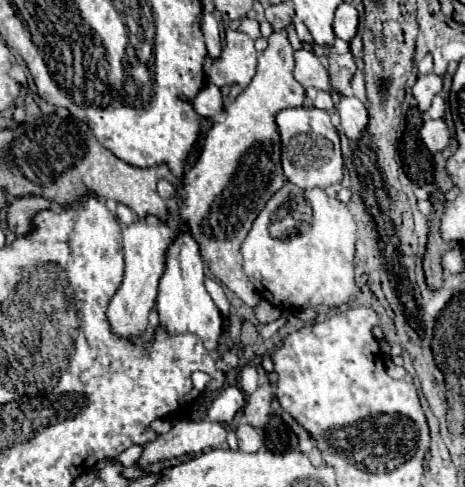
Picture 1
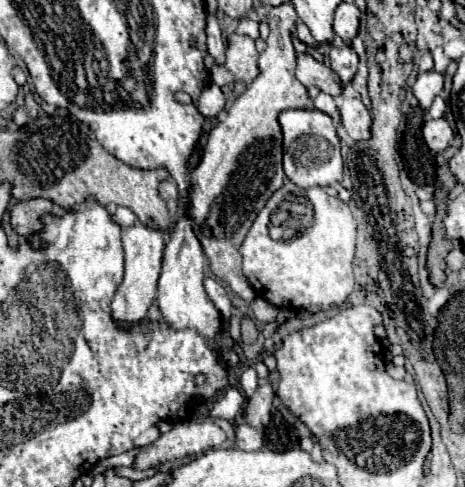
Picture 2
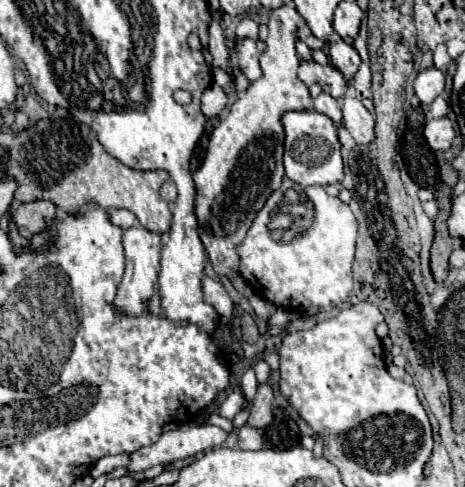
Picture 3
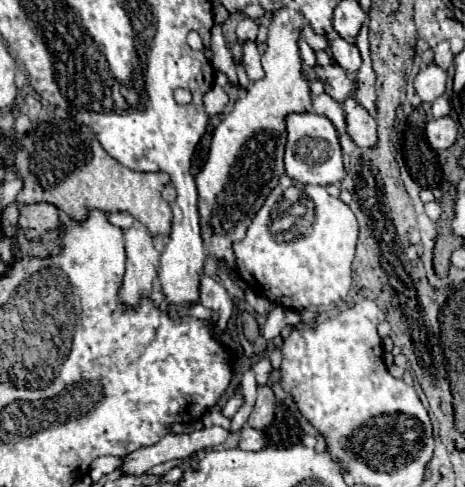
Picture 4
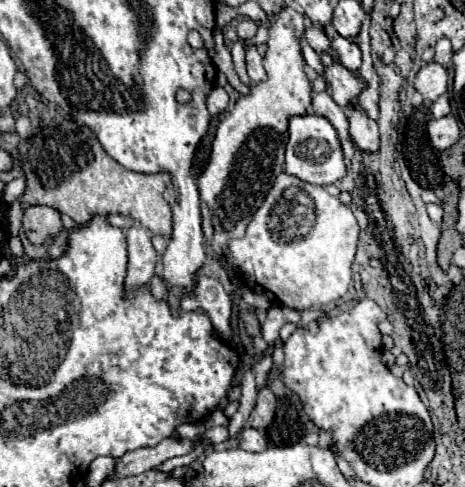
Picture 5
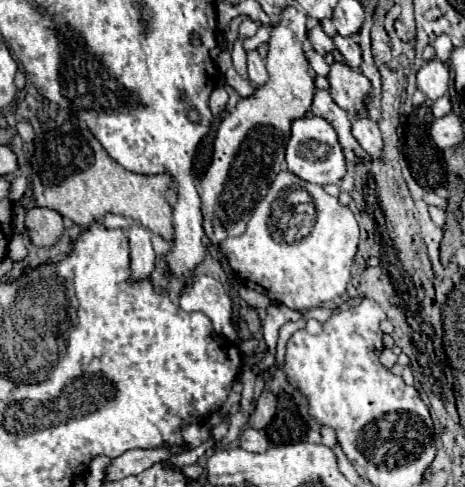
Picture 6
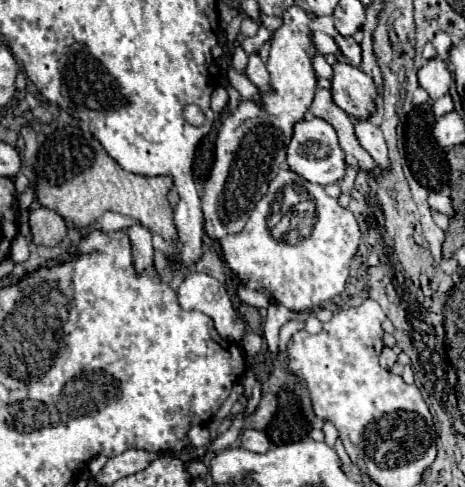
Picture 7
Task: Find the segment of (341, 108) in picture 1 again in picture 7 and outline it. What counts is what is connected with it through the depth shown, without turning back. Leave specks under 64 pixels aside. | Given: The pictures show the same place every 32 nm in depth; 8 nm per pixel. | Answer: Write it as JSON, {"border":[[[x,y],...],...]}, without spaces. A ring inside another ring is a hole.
{"border":[[[360,120],[356,124],[356,136],[358,136],[362,148],[378,162],[378,166],[384,172],[392,170],[390,156],[388,156],[388,146],[386,146],[386,140],[384,140],[380,128],[376,128],[370,120]]]}

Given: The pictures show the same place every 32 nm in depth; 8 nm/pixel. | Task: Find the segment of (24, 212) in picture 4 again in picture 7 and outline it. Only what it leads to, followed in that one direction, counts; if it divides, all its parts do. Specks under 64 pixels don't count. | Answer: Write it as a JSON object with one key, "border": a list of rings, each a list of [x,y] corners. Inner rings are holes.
{"border":[[[34,208],[30,212],[30,226],[32,226],[32,238],[36,244],[42,246],[56,246],[64,240],[68,228],[60,214],[56,214],[50,208]]]}

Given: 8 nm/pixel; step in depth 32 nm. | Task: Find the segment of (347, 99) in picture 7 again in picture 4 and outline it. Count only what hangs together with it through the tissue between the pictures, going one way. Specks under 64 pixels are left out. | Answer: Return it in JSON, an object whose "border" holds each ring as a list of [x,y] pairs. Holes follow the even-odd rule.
{"border":[[[338,64],[316,68],[314,72],[316,78],[324,82],[326,94],[330,94],[338,104],[344,104],[344,100],[356,92],[356,80],[350,78]]]}

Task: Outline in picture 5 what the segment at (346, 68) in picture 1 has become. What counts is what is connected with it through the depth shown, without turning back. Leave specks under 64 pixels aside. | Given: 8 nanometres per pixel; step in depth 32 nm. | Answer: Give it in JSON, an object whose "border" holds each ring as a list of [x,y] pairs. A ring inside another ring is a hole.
{"border":[[[336,36],[332,40],[332,48],[336,50],[340,64],[344,64],[346,68],[352,68],[352,72],[356,72],[360,68],[362,54],[360,54],[360,48],[358,48],[356,42],[352,42],[348,38],[342,38],[342,36]]]}

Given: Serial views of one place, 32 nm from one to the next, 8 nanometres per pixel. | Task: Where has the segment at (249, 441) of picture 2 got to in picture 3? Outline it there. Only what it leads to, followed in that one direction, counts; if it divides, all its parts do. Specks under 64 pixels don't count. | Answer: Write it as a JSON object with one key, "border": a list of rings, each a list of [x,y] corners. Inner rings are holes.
{"border":[[[242,426],[238,430],[238,448],[242,450],[260,450],[264,444],[264,432],[252,426]]]}

